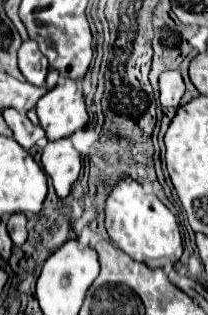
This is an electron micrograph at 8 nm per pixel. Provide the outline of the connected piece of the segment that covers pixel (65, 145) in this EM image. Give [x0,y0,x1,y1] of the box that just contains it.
[42,139,82,199]

